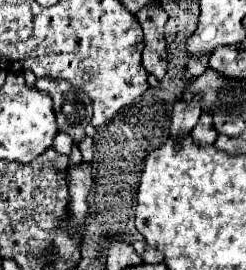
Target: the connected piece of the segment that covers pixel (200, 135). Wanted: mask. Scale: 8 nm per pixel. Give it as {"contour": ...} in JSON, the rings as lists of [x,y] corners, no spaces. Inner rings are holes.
{"contour":[[[201,114],[201,120],[199,124],[191,130],[193,134],[193,140],[197,144],[213,144],[215,138],[217,138],[217,132],[213,128],[213,120],[209,118],[209,114]]]}

